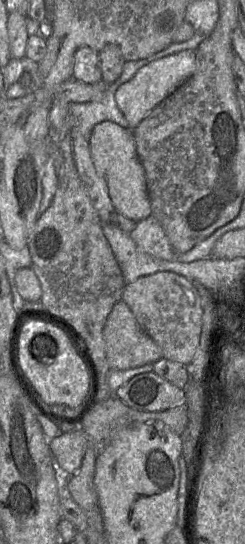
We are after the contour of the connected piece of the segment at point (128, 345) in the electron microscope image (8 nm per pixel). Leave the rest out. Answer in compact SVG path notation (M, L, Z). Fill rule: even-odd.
M121 299L114 304L103 326L106 358L110 369L127 370L163 358L160 347L143 330L128 305Z

